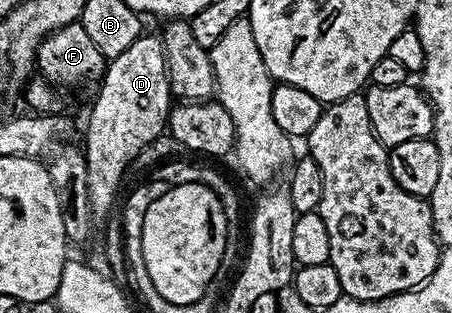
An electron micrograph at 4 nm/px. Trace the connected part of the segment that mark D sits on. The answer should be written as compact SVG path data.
M157 34L139 35L120 57L107 62L96 90L98 96L90 107L90 120L86 123L84 154L88 169L88 201L94 215L101 217L109 213L118 195L122 174L129 169L130 162L167 130L172 96L161 38Z

